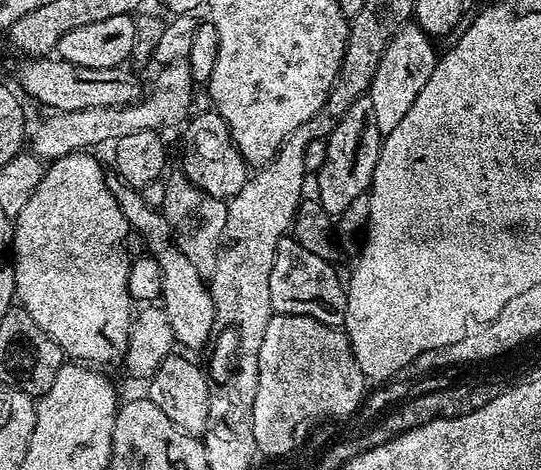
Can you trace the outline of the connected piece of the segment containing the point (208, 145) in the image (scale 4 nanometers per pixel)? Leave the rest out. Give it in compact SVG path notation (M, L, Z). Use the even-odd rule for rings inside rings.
M216 110L208 111L199 113L197 117L194 115L184 125L185 149L181 152L180 171L193 185L200 188L206 197L217 202L225 202L230 196L239 194L239 190L244 186L247 165L221 115Z

